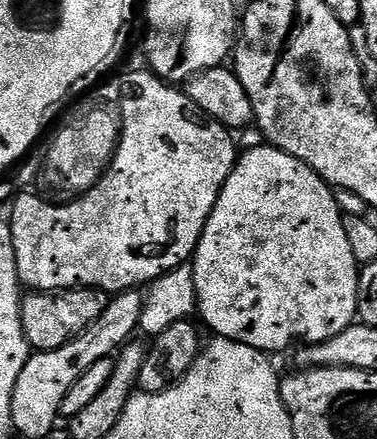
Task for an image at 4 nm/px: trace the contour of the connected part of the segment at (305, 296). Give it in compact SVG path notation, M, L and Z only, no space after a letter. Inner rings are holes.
M270 143L242 150L238 154L229 179L225 179L225 187L221 187L221 195L217 195L217 203L205 223L205 231L195 248L191 265L195 280L195 304L198 316L203 316L202 324L204 326L207 324L214 336L245 343L249 347L257 347L268 355L275 355L278 349L289 348L291 341L299 341L298 343L328 341L333 335L349 328L359 312L357 283L361 267L353 259L353 250L349 248L349 239L345 235L343 226L344 216L339 210L339 204L335 202L335 193L331 186L322 181L305 163L301 163L301 159L293 159L293 155L275 148Z

